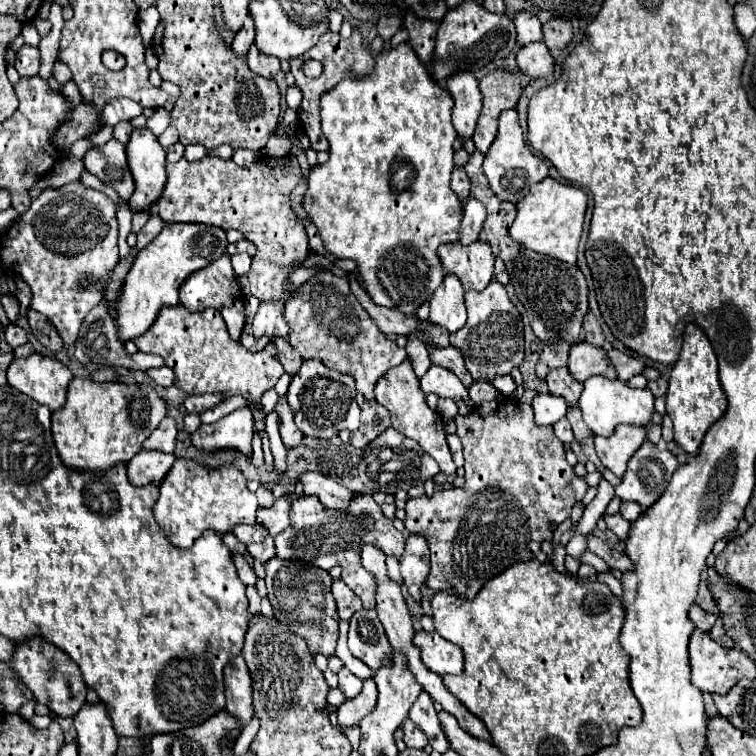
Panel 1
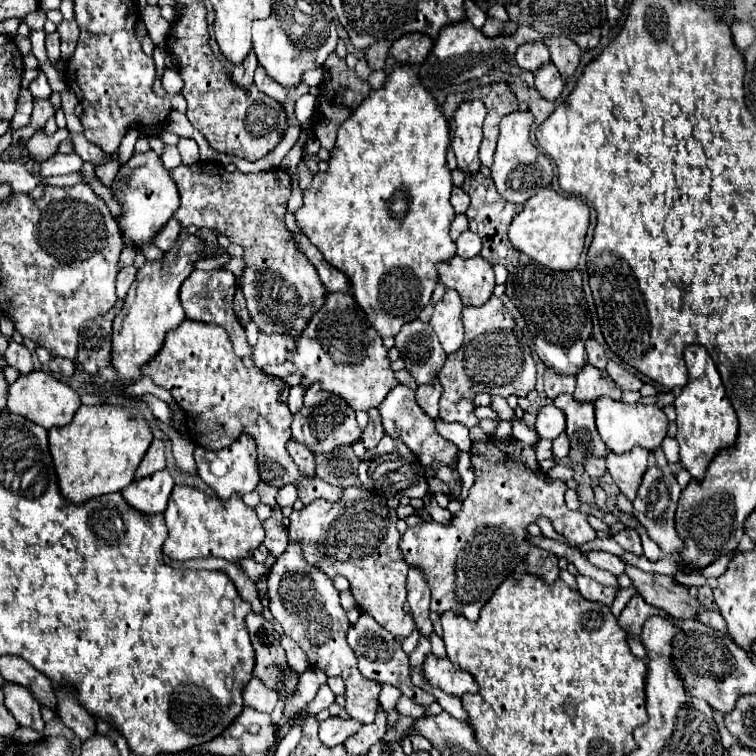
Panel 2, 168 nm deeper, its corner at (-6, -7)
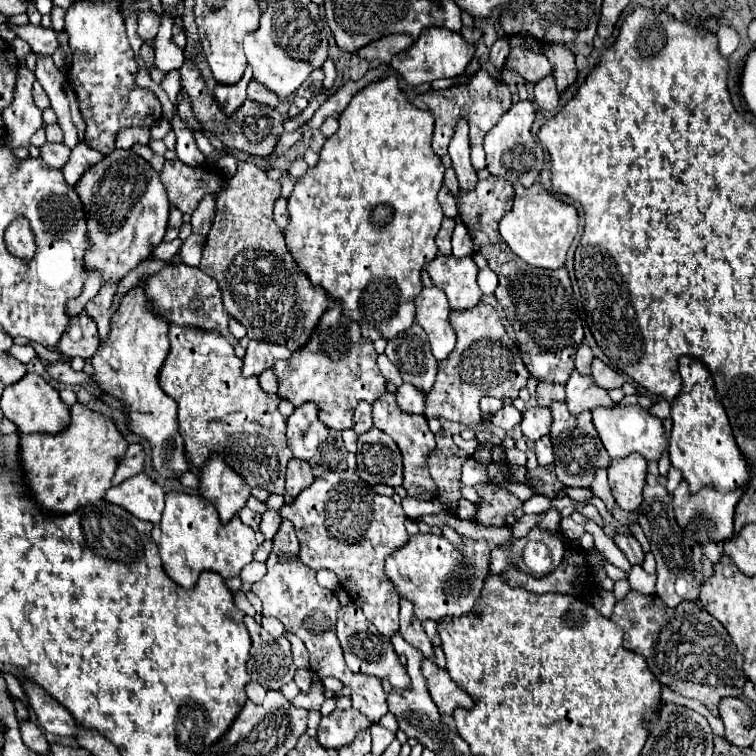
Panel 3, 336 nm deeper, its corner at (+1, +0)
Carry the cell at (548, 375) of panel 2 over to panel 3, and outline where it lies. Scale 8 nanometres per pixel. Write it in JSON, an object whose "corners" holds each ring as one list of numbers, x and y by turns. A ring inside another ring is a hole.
{"corners":[[538,383,536,401,540,407,550,407,554,401,564,401,564,387,552,383]]}

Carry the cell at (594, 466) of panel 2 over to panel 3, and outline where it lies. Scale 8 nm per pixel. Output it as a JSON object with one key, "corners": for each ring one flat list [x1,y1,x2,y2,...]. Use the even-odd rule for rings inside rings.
{"corners":[[598,469,596,471,596,479,594,479,594,485,592,485,592,493,598,495,604,503,606,503,606,509,612,513,614,509,614,497,610,493,610,487,608,487,608,479,606,479,606,469]]}

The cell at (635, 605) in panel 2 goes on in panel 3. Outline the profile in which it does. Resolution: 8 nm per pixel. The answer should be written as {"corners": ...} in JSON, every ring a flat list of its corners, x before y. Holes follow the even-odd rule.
{"corners":[[630,591,616,603,612,621,624,631,624,647,644,655,648,669,674,693,700,701,714,715,718,715,718,703,722,697,742,695,746,683,742,673,744,659,726,629,700,605,682,601,678,607,670,609,656,595]]}

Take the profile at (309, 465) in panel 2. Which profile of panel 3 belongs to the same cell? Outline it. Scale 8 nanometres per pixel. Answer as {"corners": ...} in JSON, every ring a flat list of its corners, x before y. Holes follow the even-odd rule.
{"corners":[[292,459,288,463,288,471,286,471,286,493,290,497,298,497,300,491,304,491,306,487,312,485,312,481,314,481,312,467,306,461]]}

